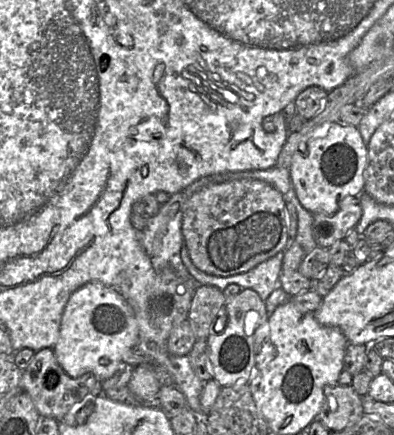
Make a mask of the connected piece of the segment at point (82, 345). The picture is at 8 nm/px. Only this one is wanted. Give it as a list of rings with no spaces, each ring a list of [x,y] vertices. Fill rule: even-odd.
[[[88,282],[69,297],[61,320],[59,339],[53,350],[63,370],[77,378],[92,373],[101,382],[111,378],[122,366],[124,354],[137,347],[139,327],[135,315],[113,287]]]

